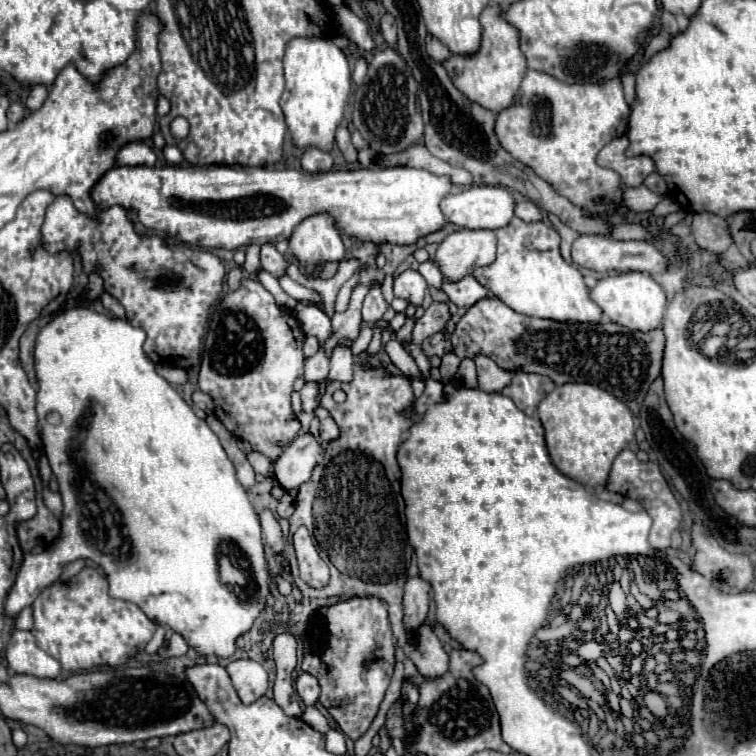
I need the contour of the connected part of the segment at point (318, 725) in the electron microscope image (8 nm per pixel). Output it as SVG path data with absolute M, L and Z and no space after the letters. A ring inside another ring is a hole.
M309 706L309 708L305 708L305 712L303 712L303 716L301 716L311 728L315 728L315 730L319 730L319 732L327 732L329 730L329 720L315 708L315 706Z

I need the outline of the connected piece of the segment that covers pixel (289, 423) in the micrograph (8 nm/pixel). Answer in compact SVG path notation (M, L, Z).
M245 278L241 288L227 294L213 312L209 334L205 340L205 350L201 358L199 372L199 390L209 394L215 402L215 416L223 422L223 426L241 440L247 440L253 450L265 454L271 462L275 462L283 450L293 442L293 438L301 430L301 422L291 408L291 392L293 382L303 374L303 340L297 318L291 312L285 312L275 304L271 292L267 292L257 280Z

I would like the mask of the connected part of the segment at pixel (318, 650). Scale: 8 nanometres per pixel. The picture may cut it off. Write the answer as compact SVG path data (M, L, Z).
M351 598L323 608L317 620L323 622L323 640L307 640L309 652L301 668L319 680L319 702L329 710L339 728L351 740L359 740L371 726L393 676L395 644L387 606L379 598Z

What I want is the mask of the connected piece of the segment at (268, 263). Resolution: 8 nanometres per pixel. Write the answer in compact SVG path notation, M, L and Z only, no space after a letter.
M263 244L263 246L261 246L261 266L263 266L263 270L271 272L271 274L277 278L277 276L285 274L287 264L289 264L289 262L285 260L283 254L277 252L275 244Z

